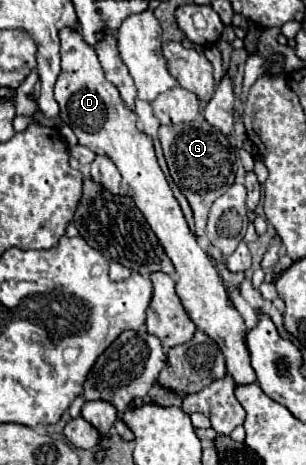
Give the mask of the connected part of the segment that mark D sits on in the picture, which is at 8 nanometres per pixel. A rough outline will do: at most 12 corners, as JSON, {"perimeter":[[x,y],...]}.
{"perimeter":[[76,29],[54,85],[80,145],[112,157],[176,267],[176,293],[254,383],[244,319],[190,233],[152,139]]}

